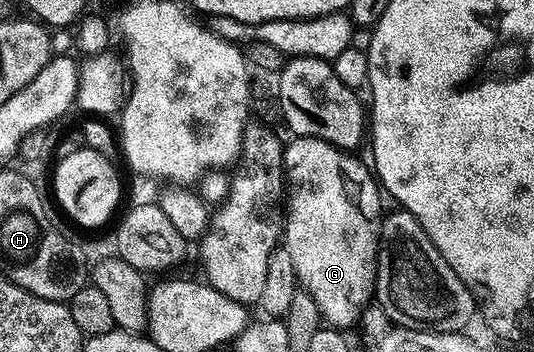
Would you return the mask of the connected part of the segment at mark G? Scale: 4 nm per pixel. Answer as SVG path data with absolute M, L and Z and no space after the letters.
M310 136L290 141L283 148L287 169L283 246L291 254L298 285L315 298L322 321L345 330L375 292L382 193L374 173L353 157L356 155Z

